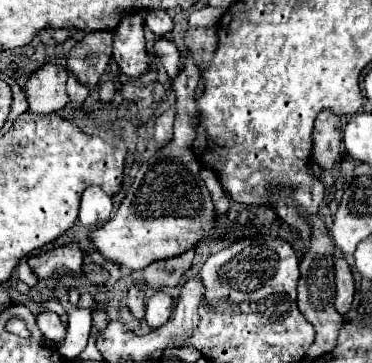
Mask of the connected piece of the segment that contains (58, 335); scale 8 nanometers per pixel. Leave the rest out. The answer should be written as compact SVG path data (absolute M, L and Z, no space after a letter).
M43 311L43 313L39 313L39 315L37 315L37 325L39 325L41 333L43 333L51 343L57 343L57 341L63 339L63 335L65 335L65 327L63 327L59 315L53 313L53 311Z

